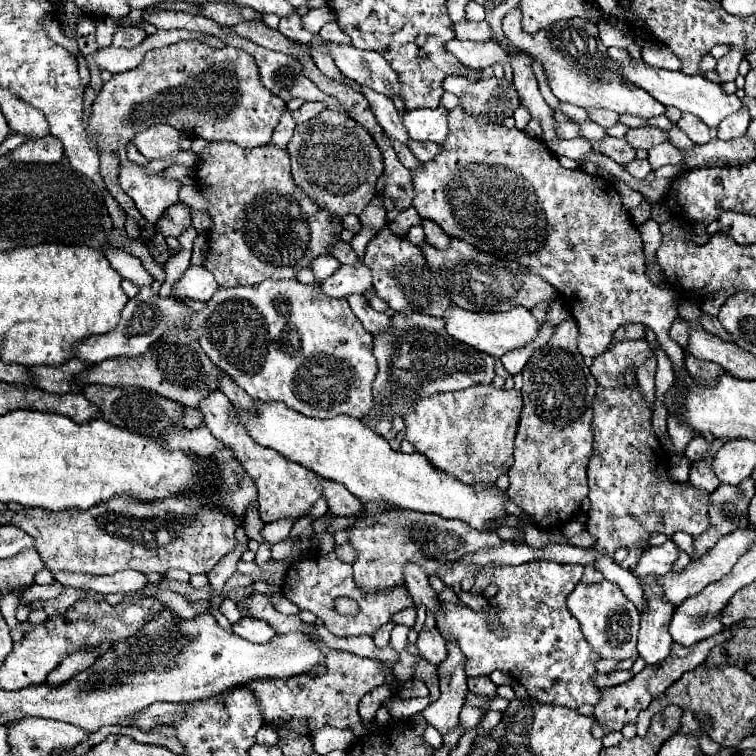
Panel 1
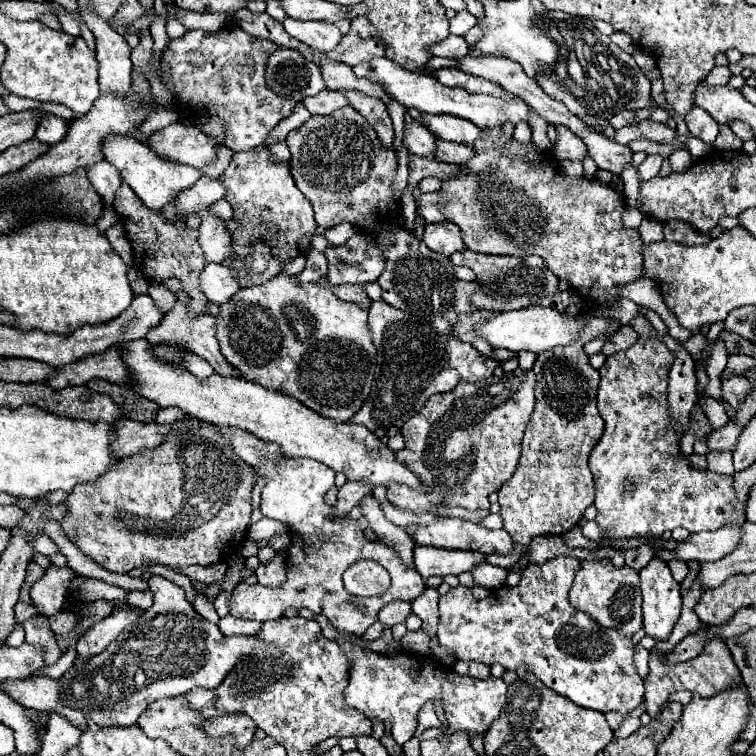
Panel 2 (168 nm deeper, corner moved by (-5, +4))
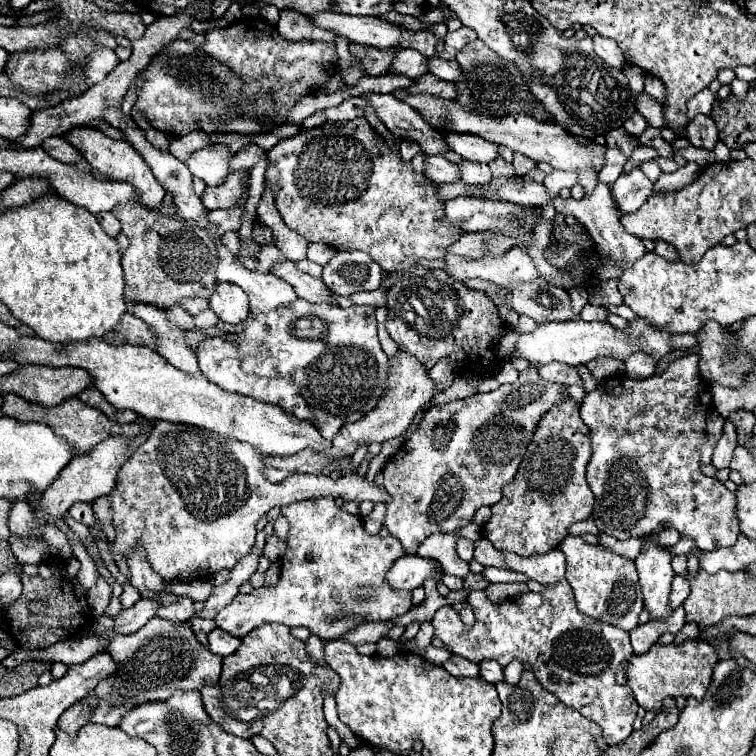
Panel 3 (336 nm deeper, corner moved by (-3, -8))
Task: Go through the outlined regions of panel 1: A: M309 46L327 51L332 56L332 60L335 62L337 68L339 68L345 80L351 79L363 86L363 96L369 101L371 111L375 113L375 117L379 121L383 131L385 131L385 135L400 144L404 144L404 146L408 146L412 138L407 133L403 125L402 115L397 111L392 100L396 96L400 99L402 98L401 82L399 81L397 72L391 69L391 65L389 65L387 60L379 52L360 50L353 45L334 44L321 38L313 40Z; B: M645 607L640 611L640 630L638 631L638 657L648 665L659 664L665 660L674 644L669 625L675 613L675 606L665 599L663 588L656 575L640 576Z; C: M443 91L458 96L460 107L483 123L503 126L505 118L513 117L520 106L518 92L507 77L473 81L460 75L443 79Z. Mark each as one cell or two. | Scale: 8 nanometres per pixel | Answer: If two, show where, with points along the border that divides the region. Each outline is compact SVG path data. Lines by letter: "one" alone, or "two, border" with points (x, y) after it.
A: two, border (363, 87), (368, 86), (372, 90), (391, 98)
B: one
C: one

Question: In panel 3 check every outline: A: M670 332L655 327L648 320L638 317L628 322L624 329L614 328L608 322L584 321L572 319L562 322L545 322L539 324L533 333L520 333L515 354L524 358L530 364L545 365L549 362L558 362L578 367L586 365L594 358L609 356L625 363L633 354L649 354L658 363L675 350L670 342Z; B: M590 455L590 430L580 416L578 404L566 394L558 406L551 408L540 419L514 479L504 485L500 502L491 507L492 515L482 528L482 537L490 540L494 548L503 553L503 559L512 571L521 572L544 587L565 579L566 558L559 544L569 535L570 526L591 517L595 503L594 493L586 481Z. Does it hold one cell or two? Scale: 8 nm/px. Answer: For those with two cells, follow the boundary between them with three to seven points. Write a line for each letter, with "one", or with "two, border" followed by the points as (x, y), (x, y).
A: one
B: two, border (558, 548), (525, 557), (513, 551), (503, 553)

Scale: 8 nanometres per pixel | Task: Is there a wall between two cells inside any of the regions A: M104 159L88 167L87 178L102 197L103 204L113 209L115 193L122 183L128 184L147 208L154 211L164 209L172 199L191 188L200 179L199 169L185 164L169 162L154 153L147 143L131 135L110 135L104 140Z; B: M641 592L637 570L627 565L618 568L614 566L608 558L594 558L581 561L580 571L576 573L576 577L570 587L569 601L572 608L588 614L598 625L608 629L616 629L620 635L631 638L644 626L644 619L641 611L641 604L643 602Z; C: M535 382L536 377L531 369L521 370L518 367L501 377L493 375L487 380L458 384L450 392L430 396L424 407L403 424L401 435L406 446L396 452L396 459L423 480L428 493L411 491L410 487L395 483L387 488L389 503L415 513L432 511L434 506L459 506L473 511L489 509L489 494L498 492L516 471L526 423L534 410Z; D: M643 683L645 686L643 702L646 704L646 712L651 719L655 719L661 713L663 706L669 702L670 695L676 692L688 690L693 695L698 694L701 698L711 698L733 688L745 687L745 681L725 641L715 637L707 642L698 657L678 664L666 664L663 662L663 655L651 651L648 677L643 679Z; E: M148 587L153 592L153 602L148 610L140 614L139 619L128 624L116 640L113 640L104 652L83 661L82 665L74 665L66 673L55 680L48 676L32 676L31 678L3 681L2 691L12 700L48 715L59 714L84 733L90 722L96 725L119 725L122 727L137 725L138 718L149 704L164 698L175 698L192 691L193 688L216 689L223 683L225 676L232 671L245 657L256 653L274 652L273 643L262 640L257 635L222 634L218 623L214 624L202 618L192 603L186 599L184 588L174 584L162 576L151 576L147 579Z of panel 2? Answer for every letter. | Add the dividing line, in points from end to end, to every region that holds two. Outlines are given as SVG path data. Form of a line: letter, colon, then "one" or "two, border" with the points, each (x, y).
A: two, border (104, 159), (115, 168), (123, 182)
B: one
C: one
D: one
E: one

